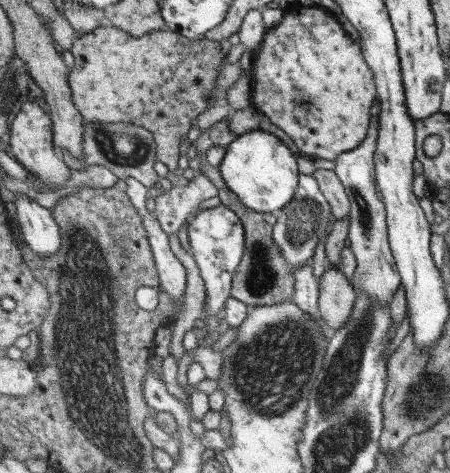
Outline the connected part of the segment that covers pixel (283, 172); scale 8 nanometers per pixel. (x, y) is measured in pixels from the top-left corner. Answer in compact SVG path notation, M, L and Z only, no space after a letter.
M261 129L248 131L226 148L220 163L223 177L247 207L258 212L277 214L295 199L299 188L300 168L294 152L270 132Z

